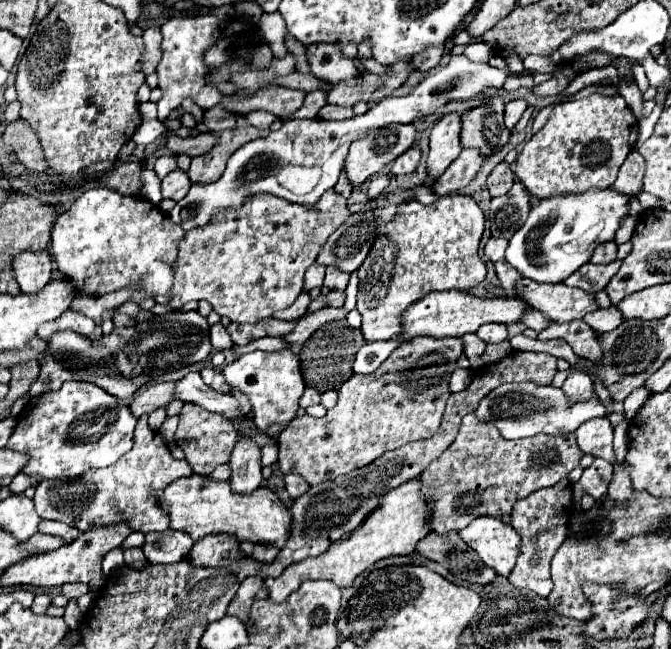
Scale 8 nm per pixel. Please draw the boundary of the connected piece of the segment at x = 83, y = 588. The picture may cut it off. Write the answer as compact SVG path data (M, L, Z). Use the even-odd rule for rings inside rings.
M67 583L67 585L63 585L61 587L61 593L67 597L67 599L79 599L81 595L85 595L87 593L87 585L83 585L83 583Z

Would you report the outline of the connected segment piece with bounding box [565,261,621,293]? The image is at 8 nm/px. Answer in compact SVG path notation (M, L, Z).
M613 261L613 263L607 263L607 265L587 263L581 269L577 269L571 277L567 277L565 283L569 287L579 287L587 293L597 293L611 281L611 277L615 275L615 271L619 267L621 267L621 261Z

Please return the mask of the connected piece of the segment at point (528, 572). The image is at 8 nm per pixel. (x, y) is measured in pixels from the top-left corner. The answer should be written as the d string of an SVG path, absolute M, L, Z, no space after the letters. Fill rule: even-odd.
M563 479L547 489L535 491L525 499L519 499L511 513L511 527L521 535L521 555L517 565L511 571L509 583L515 587L527 587L541 597L547 597L553 589L553 581L549 575L549 565L559 549L559 545L567 537L569 515L573 513L573 491L569 479Z

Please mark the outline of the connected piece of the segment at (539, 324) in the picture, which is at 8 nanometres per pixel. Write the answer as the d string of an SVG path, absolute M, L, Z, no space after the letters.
M527 303L527 313L523 313L523 323L529 327L529 329L535 329L535 331L541 331L549 325L547 317L543 317L543 313L539 313L537 309L533 309L529 303Z

